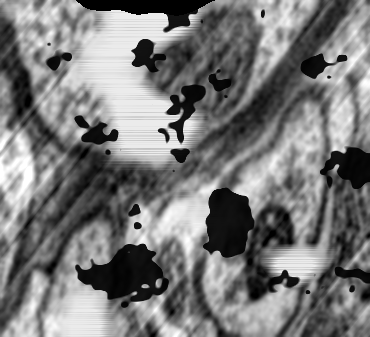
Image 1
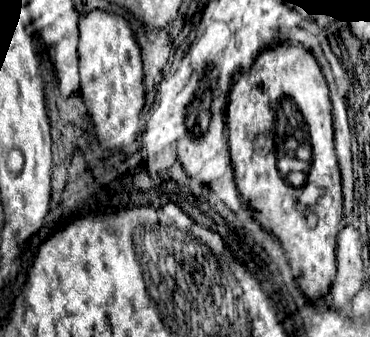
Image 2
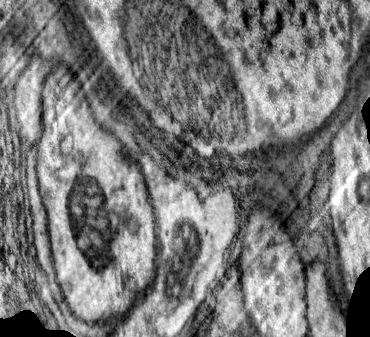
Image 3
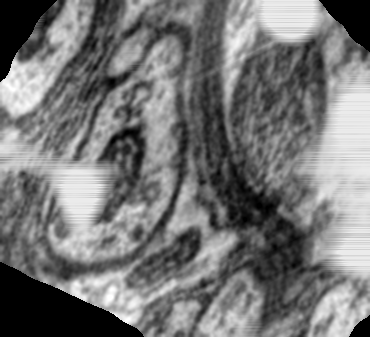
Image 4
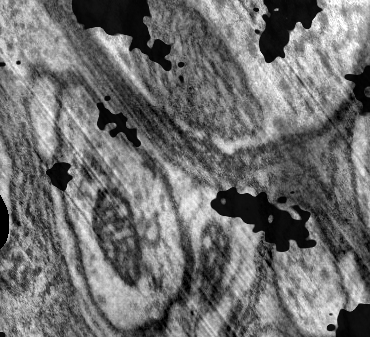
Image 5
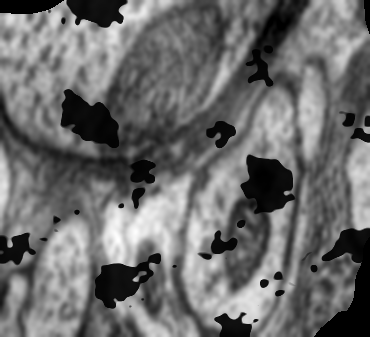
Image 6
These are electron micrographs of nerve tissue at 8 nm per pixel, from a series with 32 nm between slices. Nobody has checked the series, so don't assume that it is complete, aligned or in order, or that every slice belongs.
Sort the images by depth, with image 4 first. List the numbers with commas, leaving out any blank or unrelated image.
4, 3, 2, 5, 1, 6

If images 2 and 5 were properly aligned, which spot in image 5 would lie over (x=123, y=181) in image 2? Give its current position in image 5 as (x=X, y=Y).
(x=278, y=174)

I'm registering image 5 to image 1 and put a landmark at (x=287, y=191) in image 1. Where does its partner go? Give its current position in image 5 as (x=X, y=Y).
(x=98, y=175)

